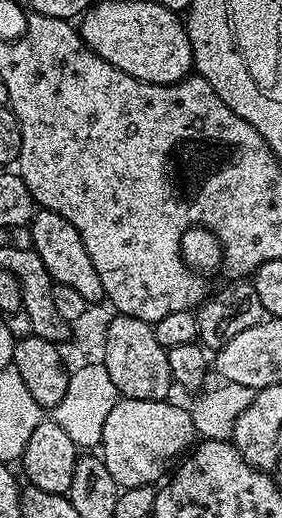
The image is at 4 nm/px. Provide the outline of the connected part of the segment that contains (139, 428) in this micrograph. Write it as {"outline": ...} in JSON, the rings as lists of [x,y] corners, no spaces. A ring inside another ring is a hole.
{"outline":[[[124,398],[109,412],[99,448],[103,463],[120,489],[158,483],[157,480],[162,475],[163,478],[169,467],[196,441],[197,431],[190,409],[173,403],[171,400],[147,401]]]}

